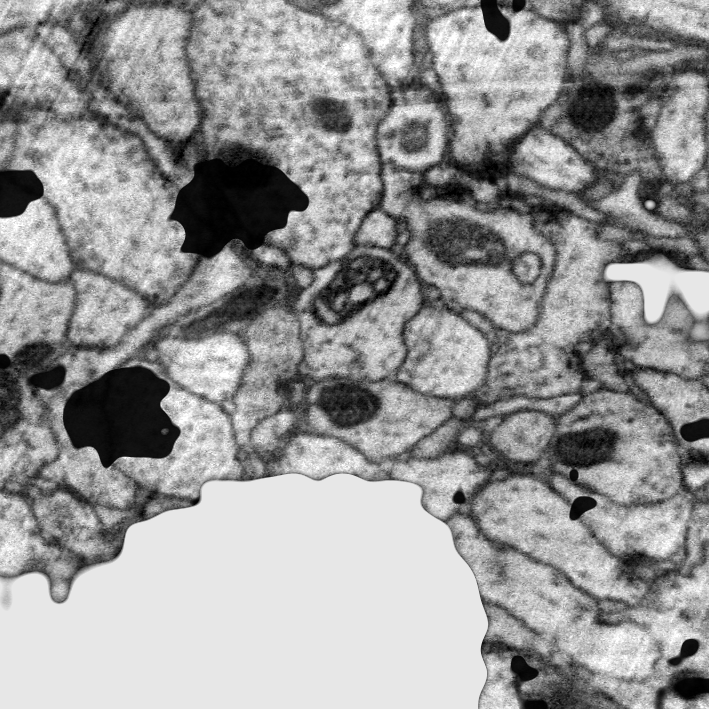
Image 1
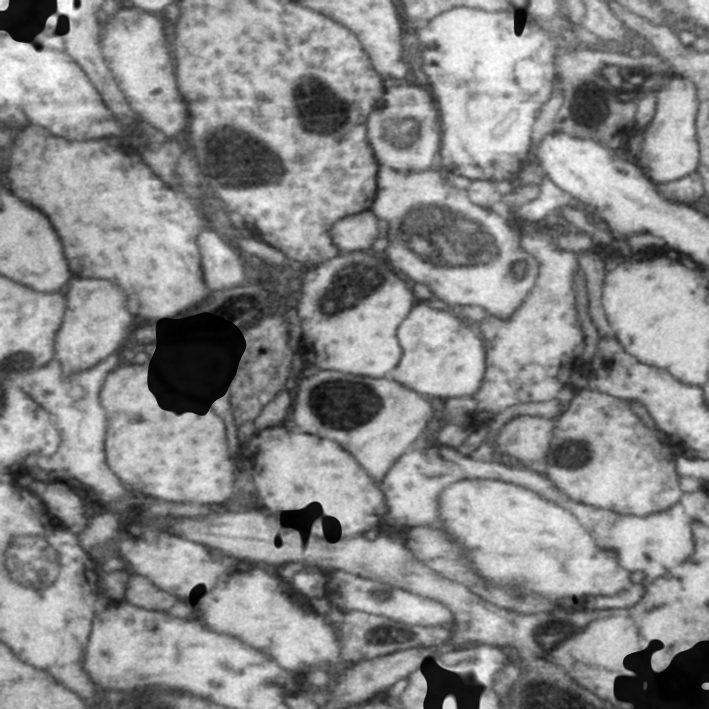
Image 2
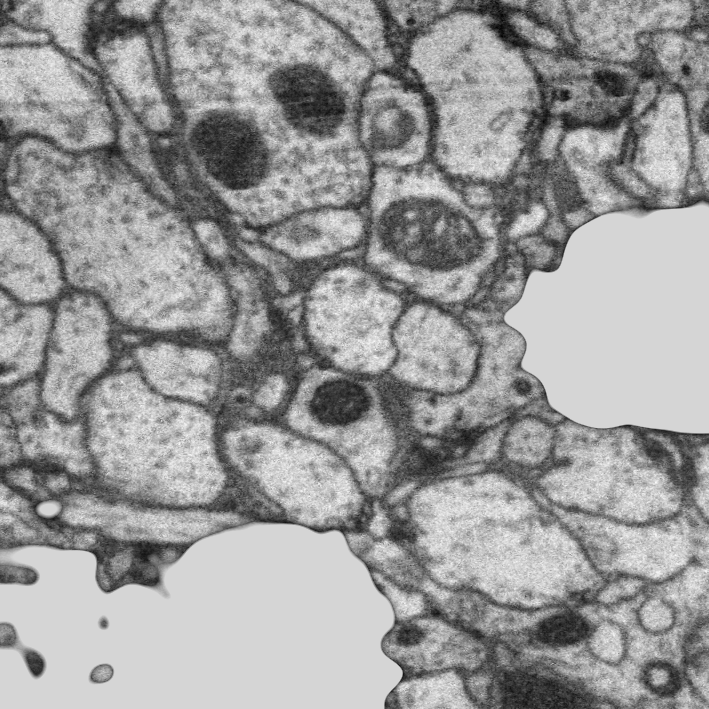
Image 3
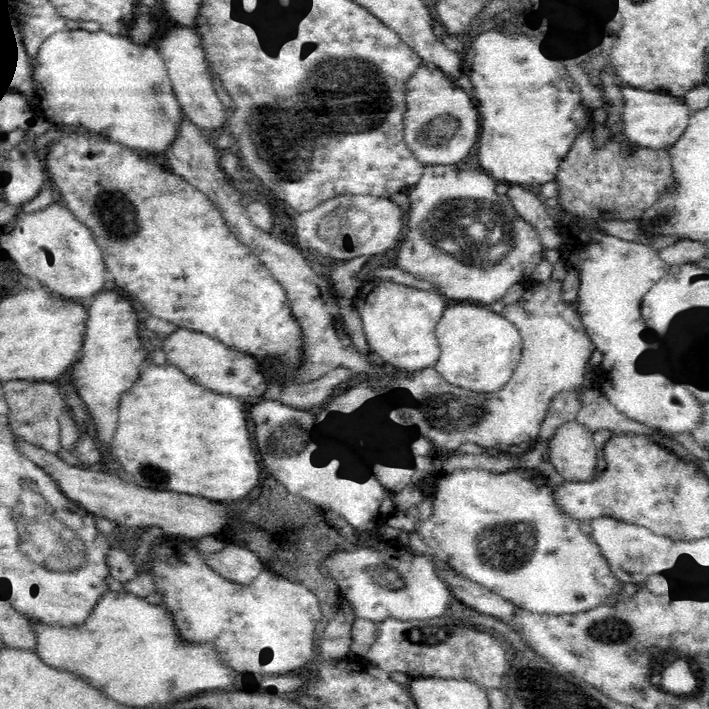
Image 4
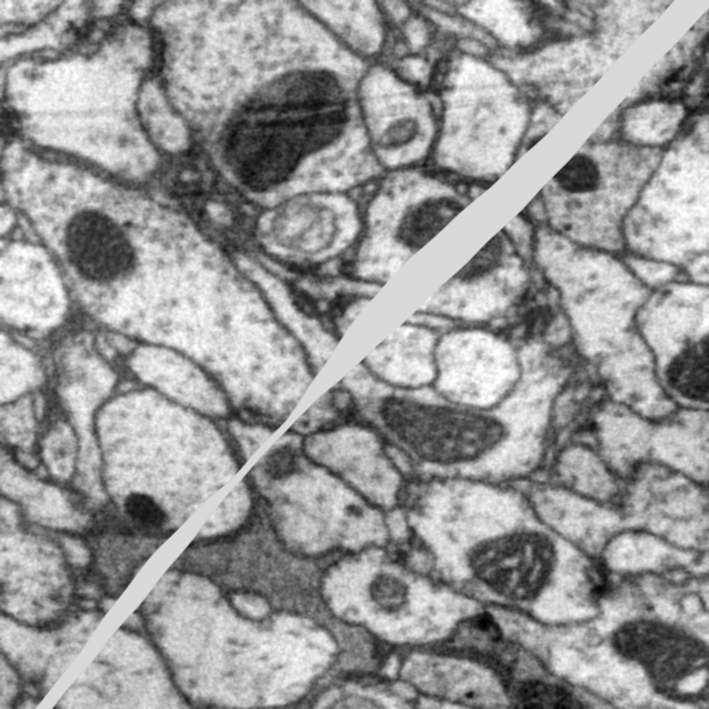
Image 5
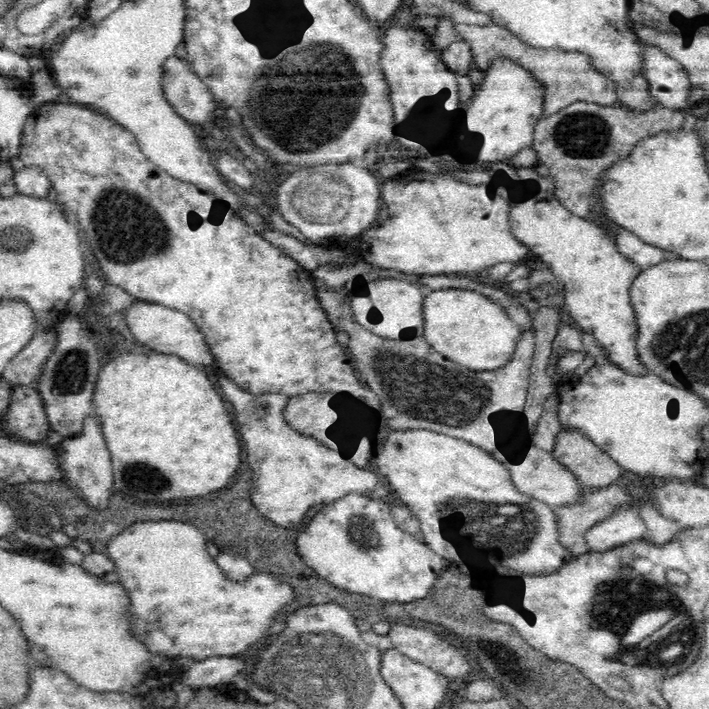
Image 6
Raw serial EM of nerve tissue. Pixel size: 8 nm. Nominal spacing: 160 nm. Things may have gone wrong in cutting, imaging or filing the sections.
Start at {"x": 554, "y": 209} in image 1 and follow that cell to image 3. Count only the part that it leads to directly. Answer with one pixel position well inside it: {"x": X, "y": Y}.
{"x": 518, "y": 347}

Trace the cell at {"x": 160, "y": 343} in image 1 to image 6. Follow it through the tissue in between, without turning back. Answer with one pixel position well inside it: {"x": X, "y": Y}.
{"x": 162, "y": 330}

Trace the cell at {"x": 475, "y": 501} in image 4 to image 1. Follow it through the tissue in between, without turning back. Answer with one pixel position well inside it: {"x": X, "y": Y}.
{"x": 523, "y": 512}

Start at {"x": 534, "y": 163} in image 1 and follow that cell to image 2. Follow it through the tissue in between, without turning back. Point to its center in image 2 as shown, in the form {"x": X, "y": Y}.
{"x": 605, "y": 181}

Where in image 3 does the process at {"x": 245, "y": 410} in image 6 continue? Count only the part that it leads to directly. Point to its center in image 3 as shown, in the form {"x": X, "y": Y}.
{"x": 315, "y": 487}

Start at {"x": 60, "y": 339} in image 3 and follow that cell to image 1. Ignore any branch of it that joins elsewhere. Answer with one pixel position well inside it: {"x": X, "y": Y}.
{"x": 104, "y": 312}

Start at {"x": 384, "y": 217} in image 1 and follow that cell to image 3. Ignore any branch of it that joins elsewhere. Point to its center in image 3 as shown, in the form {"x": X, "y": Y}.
{"x": 324, "y": 232}

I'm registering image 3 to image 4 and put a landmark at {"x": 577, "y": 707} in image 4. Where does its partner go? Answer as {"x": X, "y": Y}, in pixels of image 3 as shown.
{"x": 545, "y": 701}

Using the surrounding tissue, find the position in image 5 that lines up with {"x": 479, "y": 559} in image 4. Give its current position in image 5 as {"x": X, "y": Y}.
{"x": 490, "y": 578}

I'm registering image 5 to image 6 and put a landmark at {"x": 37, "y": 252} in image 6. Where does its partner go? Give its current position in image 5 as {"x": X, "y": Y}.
{"x": 14, "y": 297}

